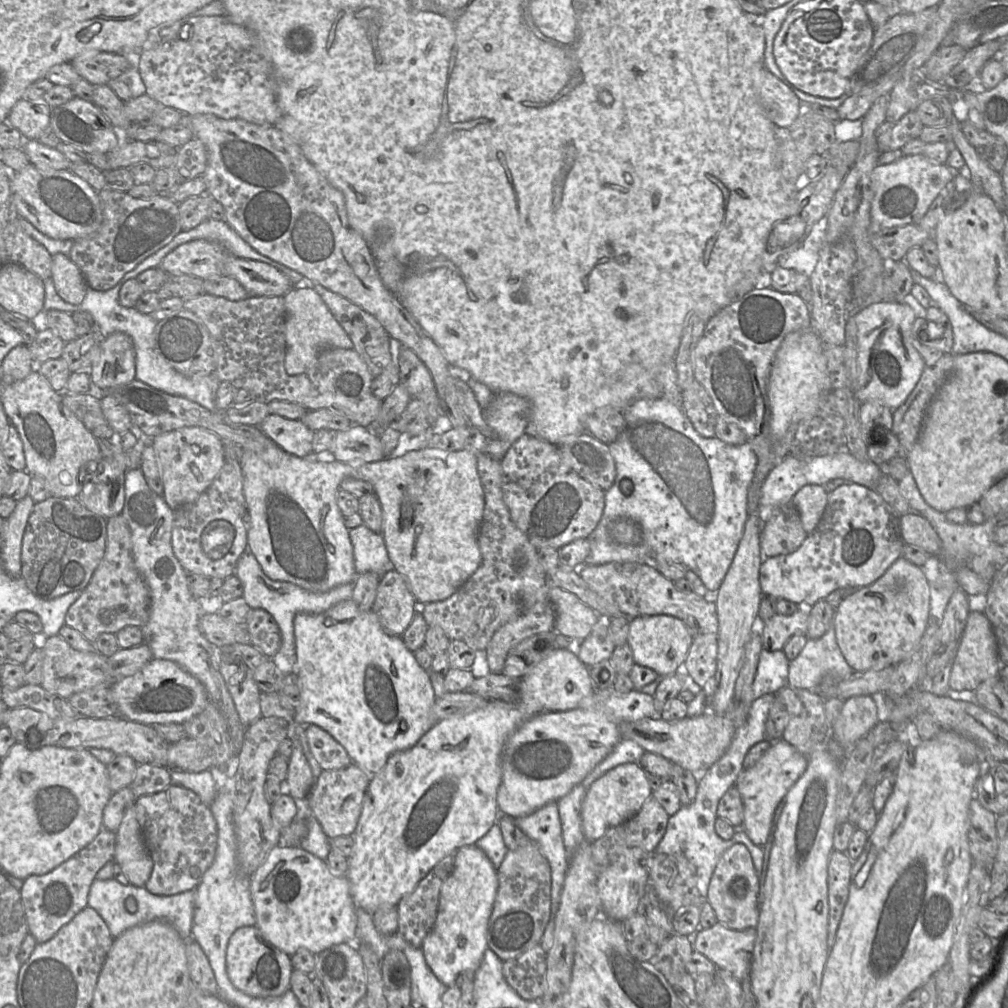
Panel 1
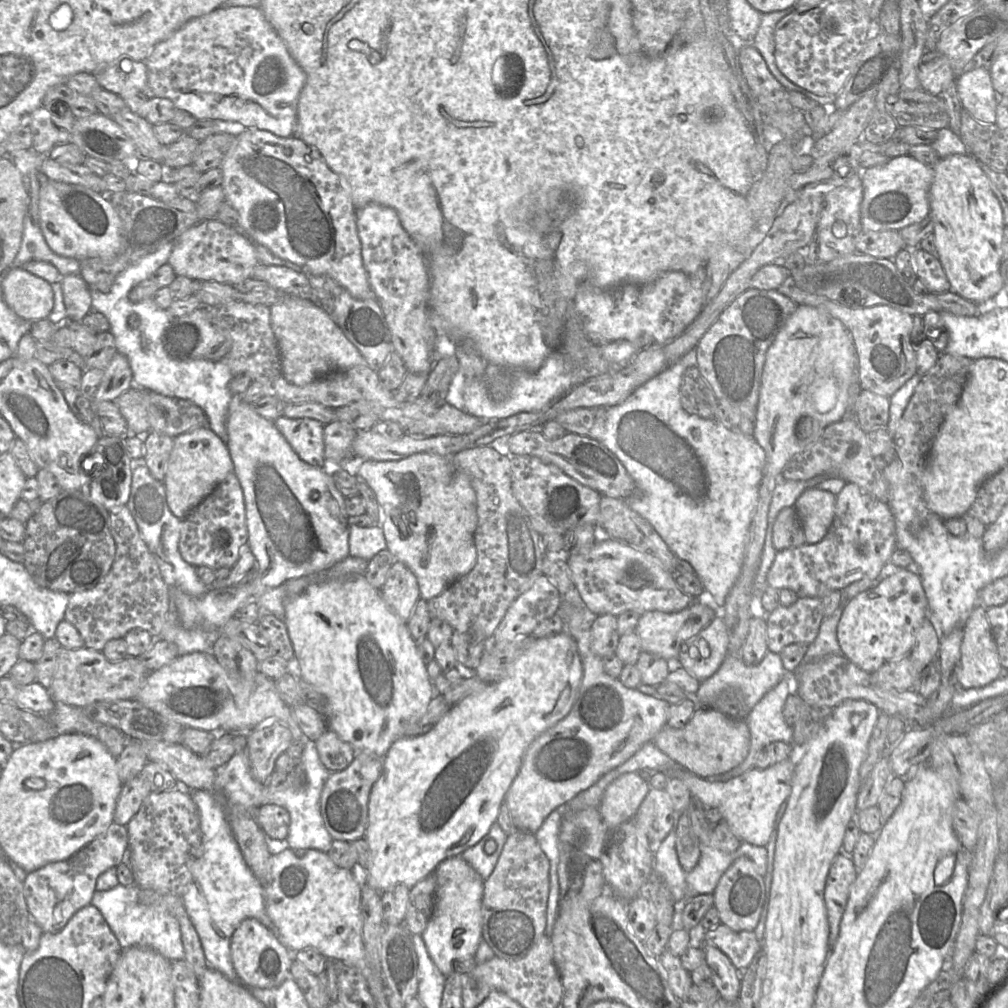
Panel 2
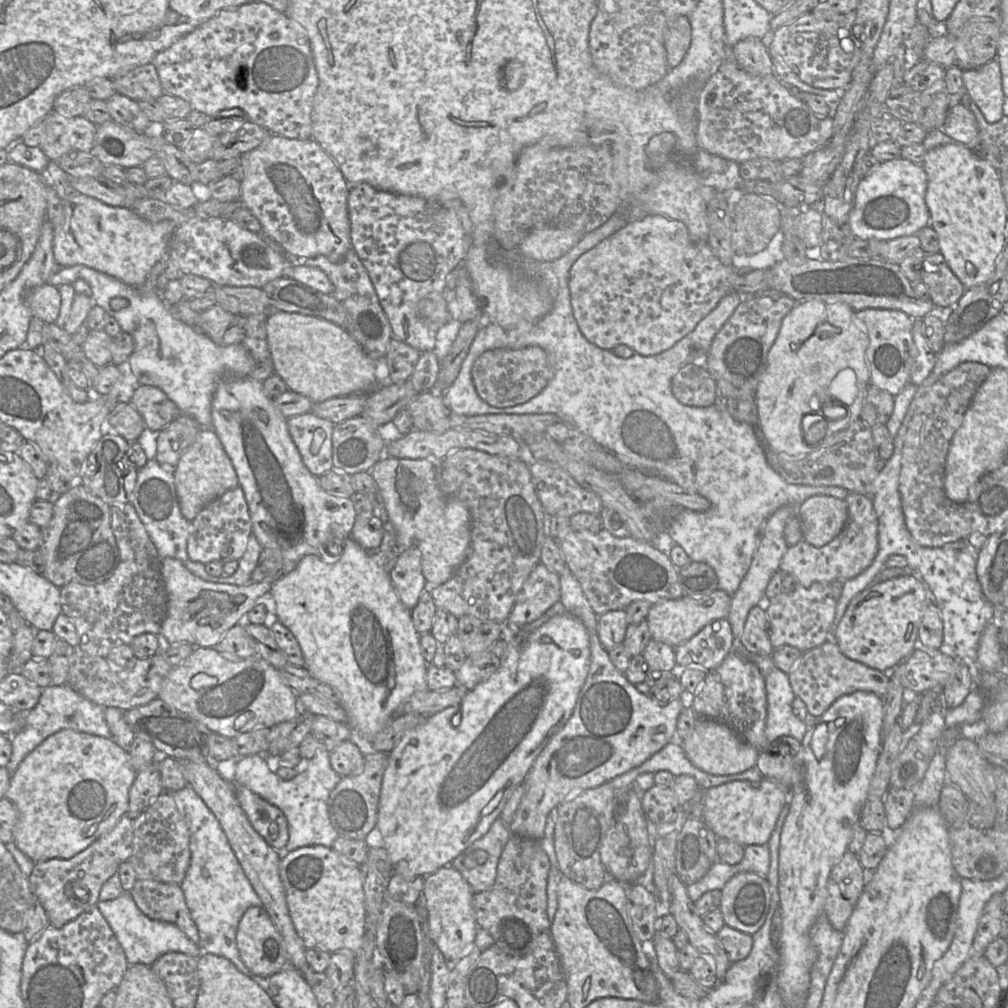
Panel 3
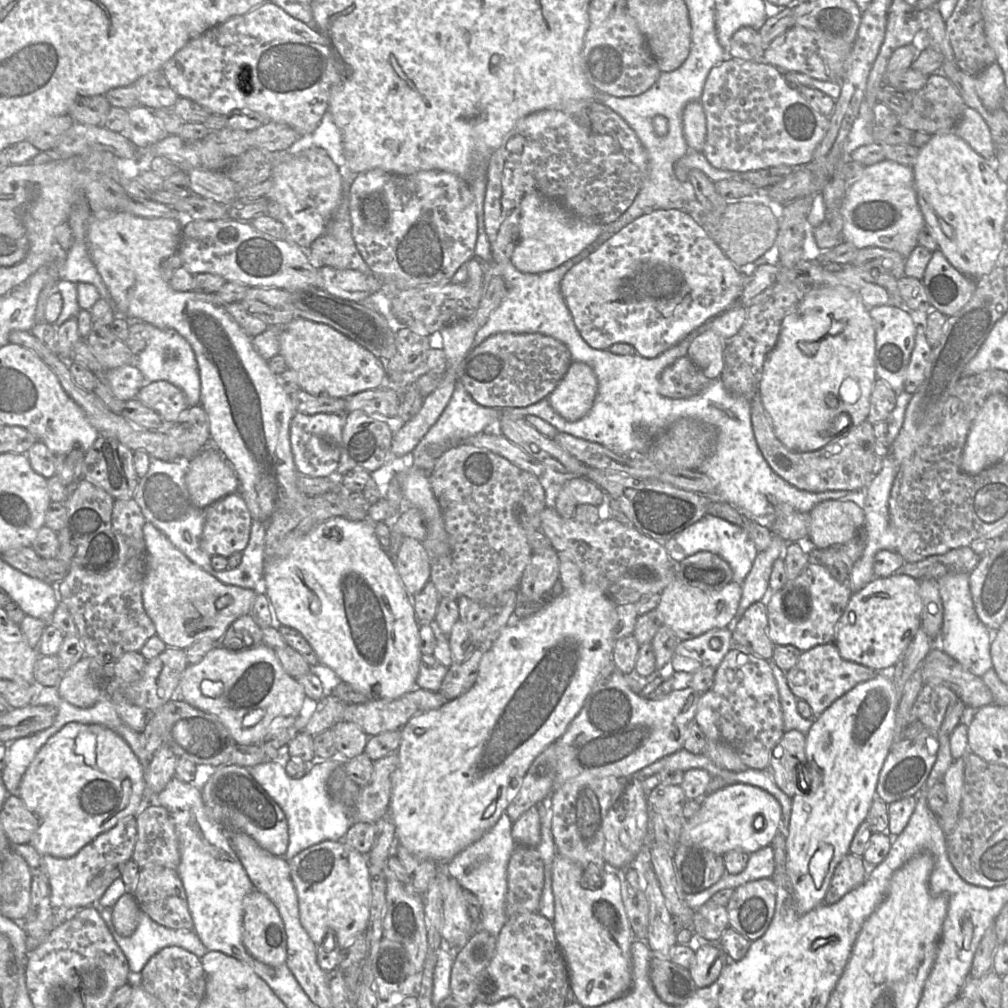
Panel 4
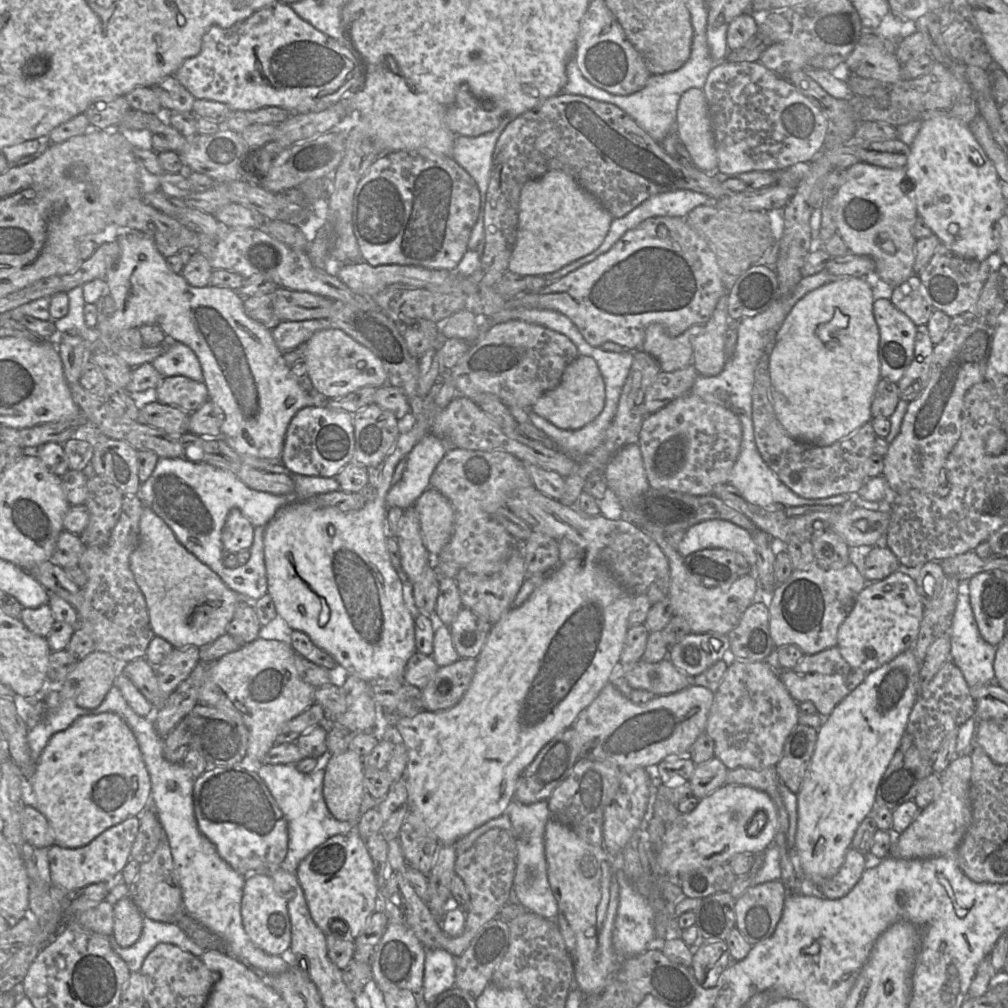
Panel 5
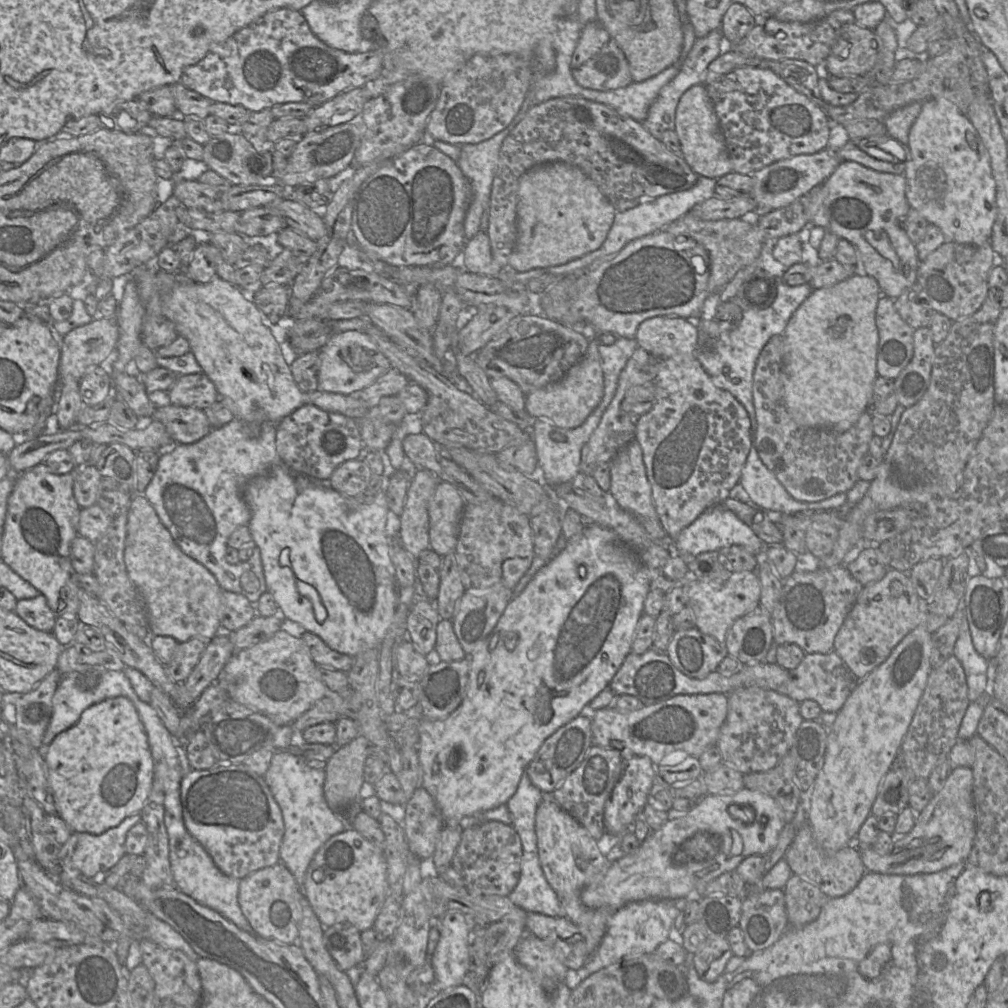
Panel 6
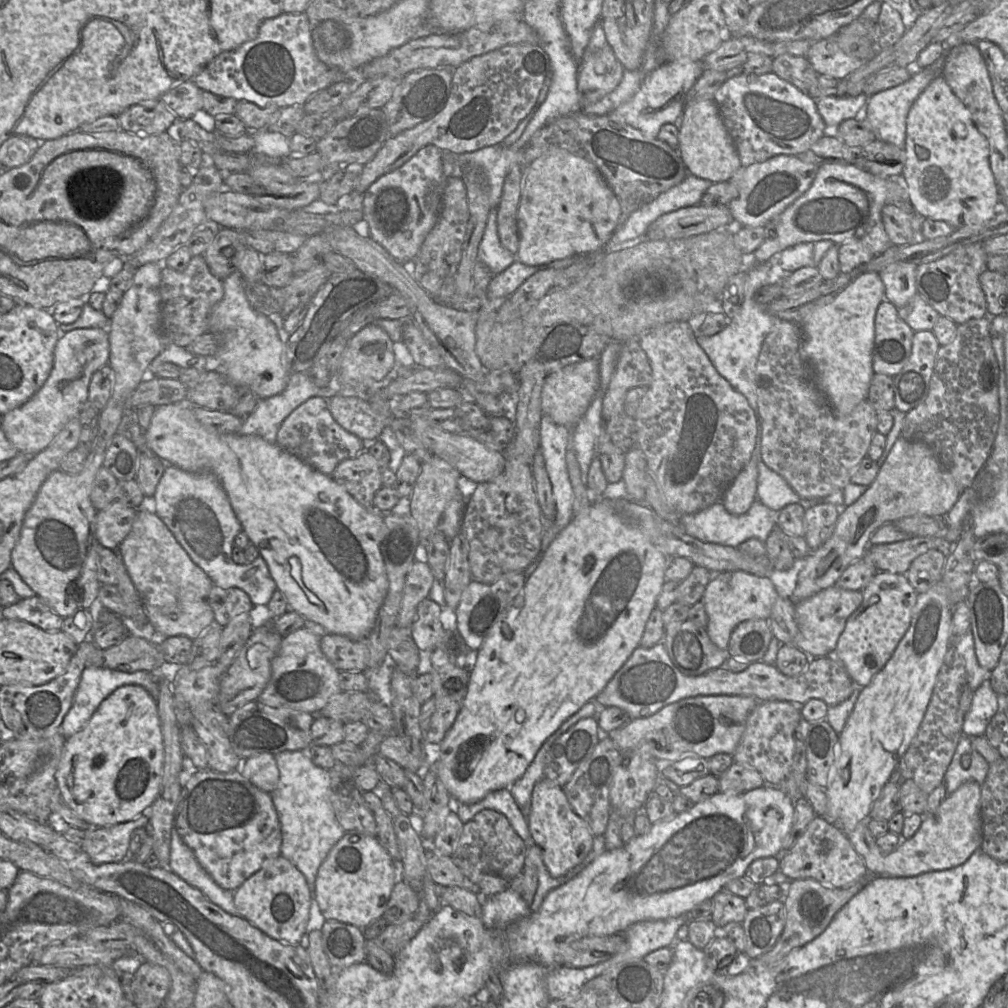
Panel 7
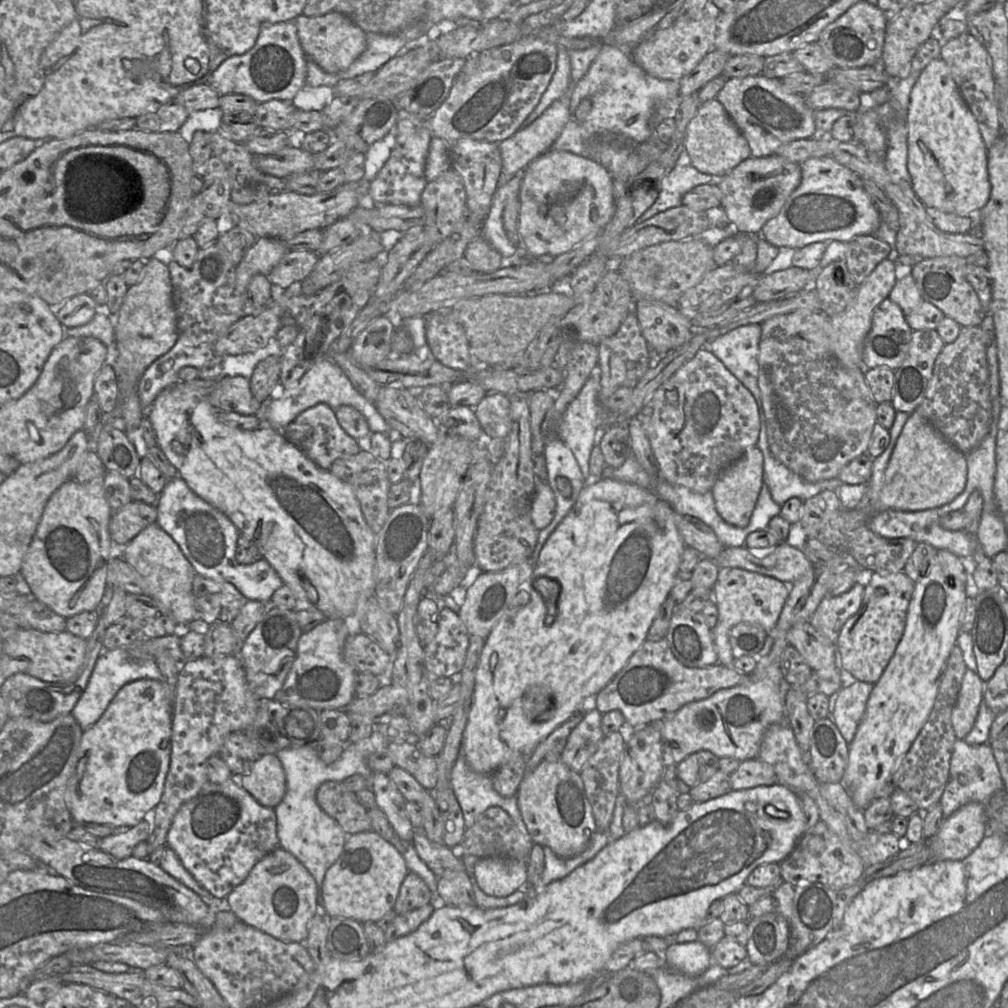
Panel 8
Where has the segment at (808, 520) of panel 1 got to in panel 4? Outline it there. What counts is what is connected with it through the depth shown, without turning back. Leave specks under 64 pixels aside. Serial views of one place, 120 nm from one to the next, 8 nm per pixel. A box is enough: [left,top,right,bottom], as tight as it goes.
[806,500,865,549]

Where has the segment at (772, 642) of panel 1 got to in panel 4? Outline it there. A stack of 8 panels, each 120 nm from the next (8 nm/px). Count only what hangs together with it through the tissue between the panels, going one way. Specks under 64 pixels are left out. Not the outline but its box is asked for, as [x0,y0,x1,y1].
[766,560,852,652]

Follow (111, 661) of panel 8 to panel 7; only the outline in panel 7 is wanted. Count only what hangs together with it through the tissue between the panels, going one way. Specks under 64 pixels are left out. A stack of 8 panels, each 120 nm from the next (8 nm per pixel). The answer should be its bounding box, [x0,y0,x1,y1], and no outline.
[59,666,159,737]

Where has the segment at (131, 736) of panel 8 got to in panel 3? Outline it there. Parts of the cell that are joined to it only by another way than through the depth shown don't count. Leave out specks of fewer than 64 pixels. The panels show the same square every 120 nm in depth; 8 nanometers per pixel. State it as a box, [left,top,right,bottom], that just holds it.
[5,729,137,863]

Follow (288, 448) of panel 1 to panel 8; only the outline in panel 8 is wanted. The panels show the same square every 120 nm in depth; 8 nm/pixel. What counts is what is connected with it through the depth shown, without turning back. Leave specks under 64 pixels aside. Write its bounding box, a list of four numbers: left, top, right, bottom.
[282,403,362,470]

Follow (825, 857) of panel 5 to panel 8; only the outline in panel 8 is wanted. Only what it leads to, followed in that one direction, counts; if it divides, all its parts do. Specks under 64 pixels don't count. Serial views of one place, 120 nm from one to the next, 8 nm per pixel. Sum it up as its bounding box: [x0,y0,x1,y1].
[840,549,966,810]

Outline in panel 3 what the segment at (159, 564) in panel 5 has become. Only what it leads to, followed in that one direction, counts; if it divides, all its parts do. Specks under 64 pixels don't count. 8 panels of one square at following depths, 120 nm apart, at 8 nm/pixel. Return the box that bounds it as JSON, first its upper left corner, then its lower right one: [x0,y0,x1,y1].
[160,558,278,647]

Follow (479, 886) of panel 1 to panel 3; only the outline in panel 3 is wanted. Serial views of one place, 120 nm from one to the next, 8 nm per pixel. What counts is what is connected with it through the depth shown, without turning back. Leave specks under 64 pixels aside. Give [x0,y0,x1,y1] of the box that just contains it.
[422,865,478,963]

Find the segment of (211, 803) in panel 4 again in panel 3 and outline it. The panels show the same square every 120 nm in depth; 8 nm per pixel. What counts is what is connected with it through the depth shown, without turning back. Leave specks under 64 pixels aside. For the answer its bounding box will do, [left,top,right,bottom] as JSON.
[232,783,289,850]

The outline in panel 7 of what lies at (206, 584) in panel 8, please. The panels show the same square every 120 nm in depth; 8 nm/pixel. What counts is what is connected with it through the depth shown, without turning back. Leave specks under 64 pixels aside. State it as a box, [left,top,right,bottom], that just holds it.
[208,585,253,626]

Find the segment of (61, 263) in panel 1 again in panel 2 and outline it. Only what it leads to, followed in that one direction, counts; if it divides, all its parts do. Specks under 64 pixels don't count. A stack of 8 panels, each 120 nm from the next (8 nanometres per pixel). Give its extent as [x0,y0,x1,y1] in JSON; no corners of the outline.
[60,274,91,322]

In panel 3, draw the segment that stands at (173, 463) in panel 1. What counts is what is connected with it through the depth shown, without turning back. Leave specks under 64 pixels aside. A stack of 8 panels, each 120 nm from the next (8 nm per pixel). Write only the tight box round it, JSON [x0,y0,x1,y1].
[173,427,239,521]

